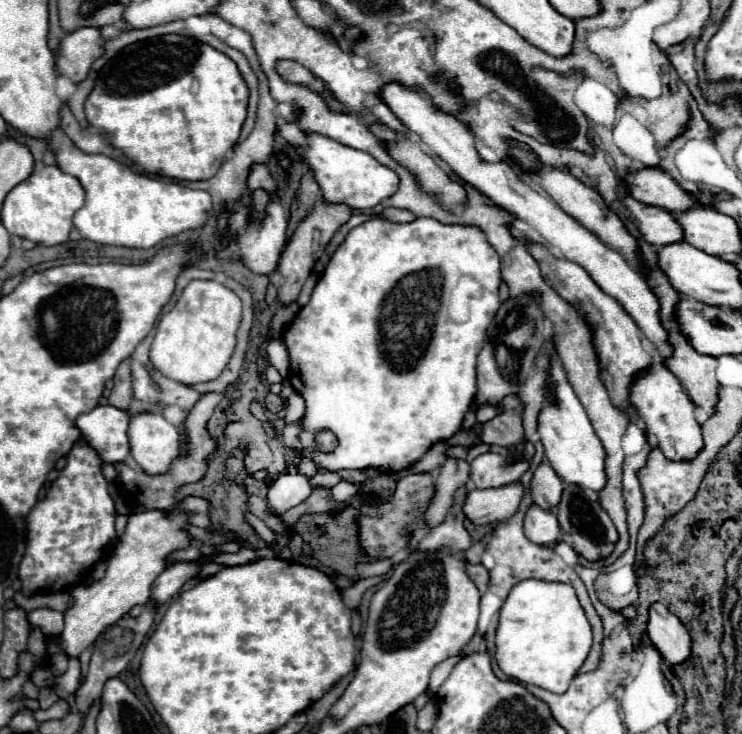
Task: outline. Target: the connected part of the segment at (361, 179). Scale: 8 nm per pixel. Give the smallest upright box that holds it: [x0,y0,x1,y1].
[300,133,398,211]

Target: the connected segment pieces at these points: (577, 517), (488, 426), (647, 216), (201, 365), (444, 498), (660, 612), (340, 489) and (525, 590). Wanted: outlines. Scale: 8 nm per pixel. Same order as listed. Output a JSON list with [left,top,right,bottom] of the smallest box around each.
[[556,485,618,561],[478,395,524,451],[622,197,682,247],[150,281,242,385],[424,459,470,529],[646,603,690,665],[332,481,358,503],[496,579,592,693]]

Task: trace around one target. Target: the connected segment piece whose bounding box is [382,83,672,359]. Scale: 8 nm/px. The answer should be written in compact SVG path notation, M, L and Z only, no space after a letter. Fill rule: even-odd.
M384 83L382 85L382 99L392 109L392 113L412 133L416 133L432 151L436 151L458 177L462 177L464 183L476 187L496 207L508 211L510 215L528 223L560 255L564 255L566 259L584 267L590 273L590 277L598 283L598 287L604 293L612 295L628 311L628 315L632 315L636 325L642 329L644 337L654 345L654 349L658 351L658 355L662 359L672 355L672 347L668 343L668 333L660 325L656 295L646 285L644 275L640 271L636 271L636 267L632 267L616 249L608 247L592 231L588 231L584 225L576 223L576 219L572 219L568 213L564 213L558 207L558 203L552 201L546 193L538 191L536 187L532 187L530 183L520 179L520 175L514 171L514 165L510 159L504 159L498 163L484 161L476 149L476 139L474 139L474 133L470 131L470 127L466 123L458 121L454 115L440 111L432 103L428 93L424 93L416 87L404 87L402 83Z

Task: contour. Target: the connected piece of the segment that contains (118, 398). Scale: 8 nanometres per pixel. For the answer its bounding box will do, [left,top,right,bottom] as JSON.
[108,361,132,409]

